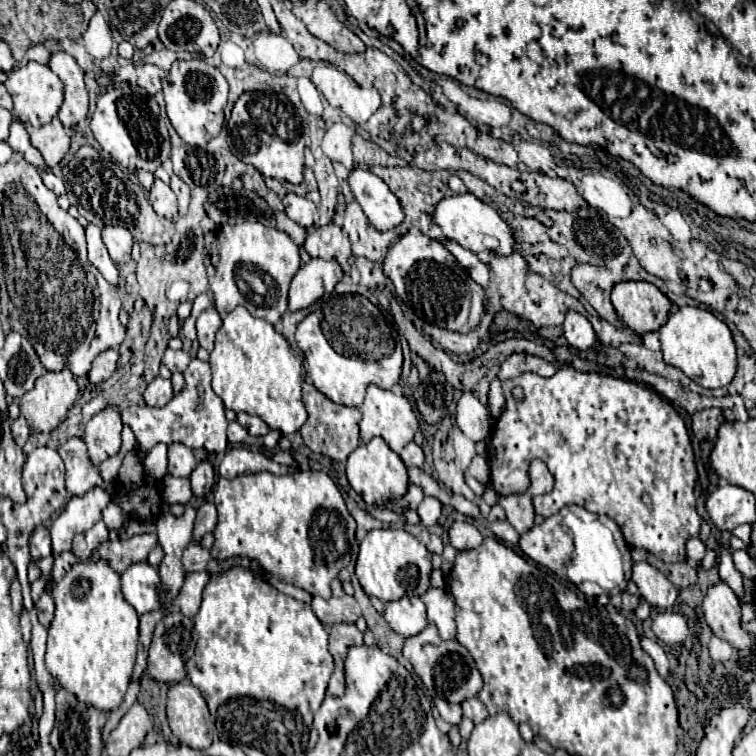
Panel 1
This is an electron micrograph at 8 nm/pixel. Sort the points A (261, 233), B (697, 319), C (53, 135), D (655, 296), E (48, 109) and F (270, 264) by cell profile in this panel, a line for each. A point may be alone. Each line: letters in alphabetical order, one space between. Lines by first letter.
A F
B
C
D
E

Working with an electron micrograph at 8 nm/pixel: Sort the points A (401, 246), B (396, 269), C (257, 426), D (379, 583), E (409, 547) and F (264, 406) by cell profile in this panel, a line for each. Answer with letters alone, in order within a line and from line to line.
A B
C
D E
F

